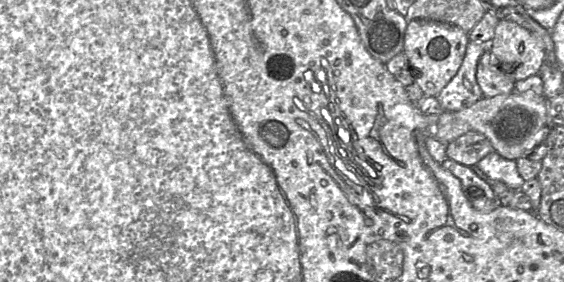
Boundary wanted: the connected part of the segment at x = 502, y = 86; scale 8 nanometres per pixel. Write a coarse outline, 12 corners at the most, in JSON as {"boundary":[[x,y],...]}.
{"boundary":[[488,49],[476,69],[484,97],[514,91],[515,82],[499,72]]}

